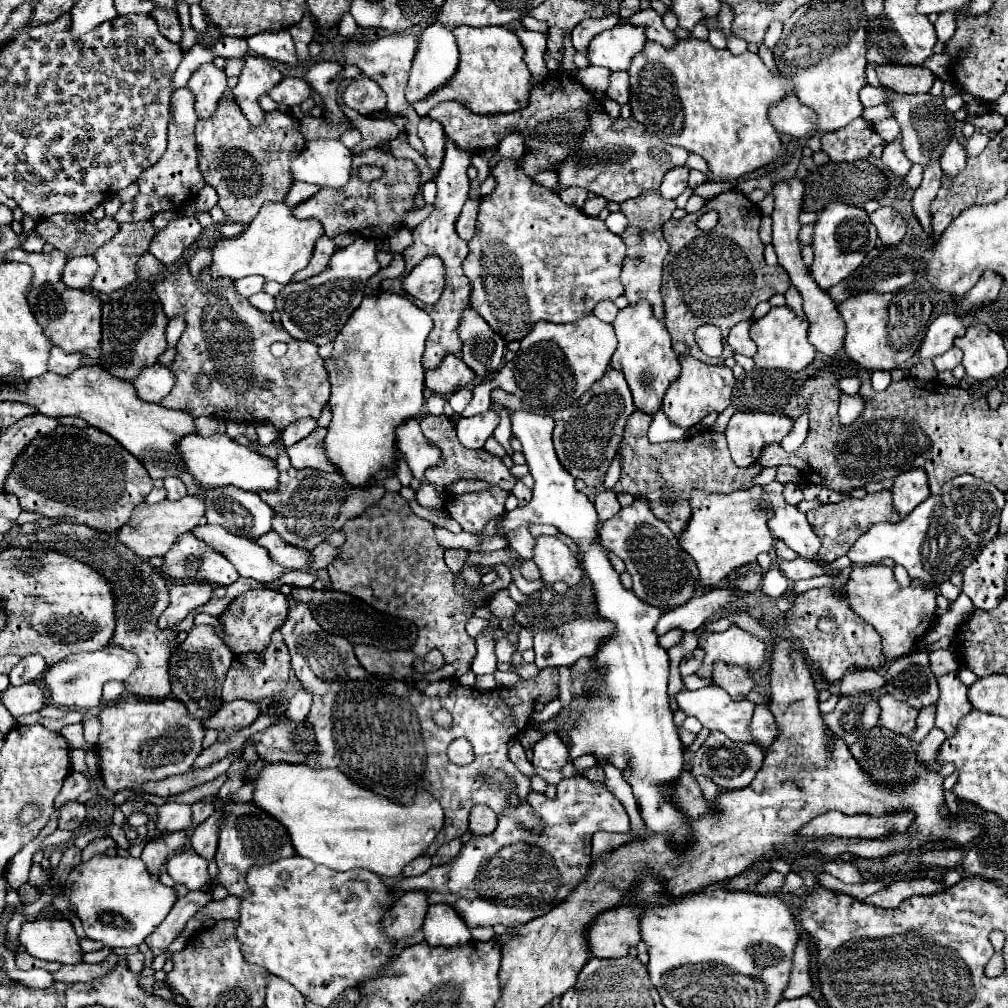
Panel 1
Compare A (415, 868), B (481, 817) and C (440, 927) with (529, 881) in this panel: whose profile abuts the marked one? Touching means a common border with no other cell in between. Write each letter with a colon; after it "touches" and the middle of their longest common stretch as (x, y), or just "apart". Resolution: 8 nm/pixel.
A: touches (413, 876)
B: touches (491, 832)
C: touches (463, 920)

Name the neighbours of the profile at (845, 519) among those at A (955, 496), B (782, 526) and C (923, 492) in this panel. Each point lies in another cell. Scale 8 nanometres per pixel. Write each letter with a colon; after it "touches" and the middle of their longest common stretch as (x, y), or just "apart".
A: touches (867, 530)
B: touches (815, 533)
C: touches (894, 507)

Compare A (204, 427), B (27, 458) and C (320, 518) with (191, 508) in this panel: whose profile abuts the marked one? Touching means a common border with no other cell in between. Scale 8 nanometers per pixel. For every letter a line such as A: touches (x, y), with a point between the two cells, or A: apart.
A: apart
B: touches (130, 517)
C: apart

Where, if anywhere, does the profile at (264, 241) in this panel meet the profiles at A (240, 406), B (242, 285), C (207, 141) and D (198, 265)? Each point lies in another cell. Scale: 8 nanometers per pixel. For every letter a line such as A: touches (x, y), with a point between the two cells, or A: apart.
A: touches (219, 277)
B: touches (252, 275)
C: touches (261, 207)
D: touches (212, 256)

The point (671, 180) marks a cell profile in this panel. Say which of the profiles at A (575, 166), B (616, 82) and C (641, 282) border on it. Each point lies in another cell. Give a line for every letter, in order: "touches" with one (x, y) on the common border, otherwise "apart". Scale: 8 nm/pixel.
A: touches (667, 172)
B: apart
C: touches (664, 197)

